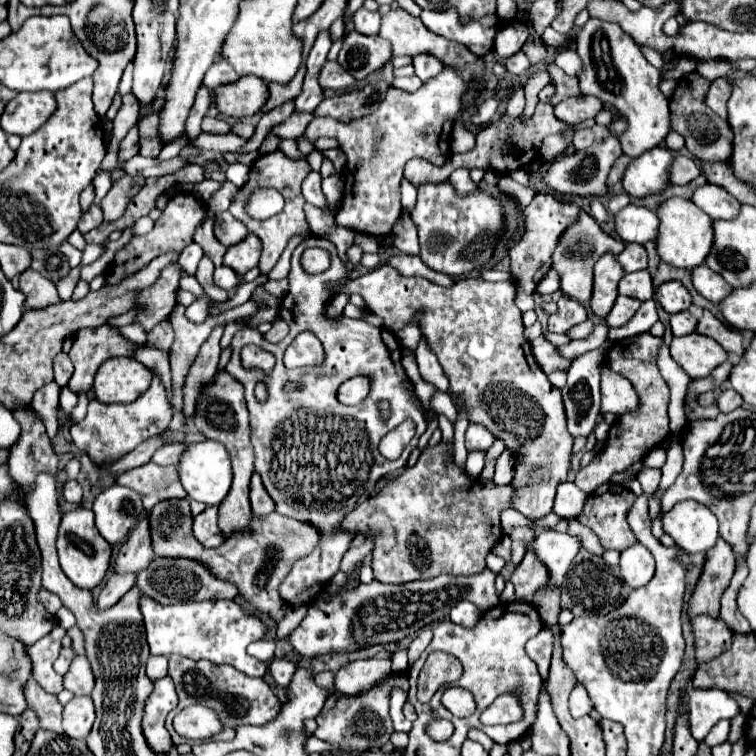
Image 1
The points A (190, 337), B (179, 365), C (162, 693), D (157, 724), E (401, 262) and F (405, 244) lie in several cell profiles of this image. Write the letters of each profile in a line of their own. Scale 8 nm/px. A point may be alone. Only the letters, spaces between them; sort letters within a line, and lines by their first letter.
A B
C D
E
F

